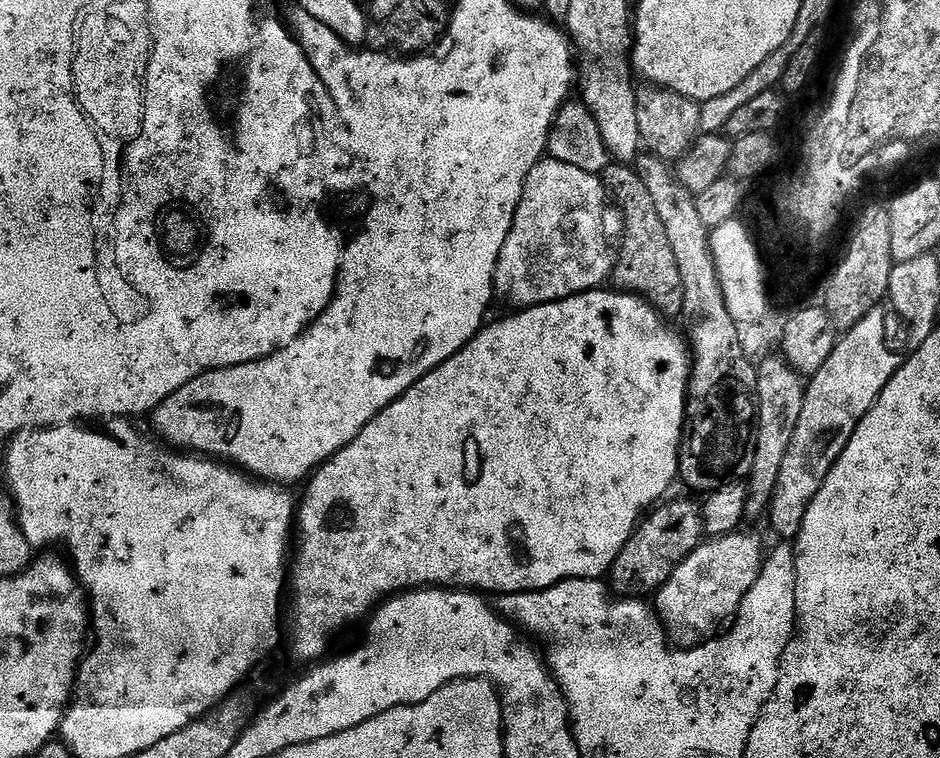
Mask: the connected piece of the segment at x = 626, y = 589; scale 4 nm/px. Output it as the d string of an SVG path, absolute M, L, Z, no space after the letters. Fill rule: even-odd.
M671 500L653 507L636 525L636 531L628 539L626 546L622 546L610 573L610 588L617 597L651 597L674 574L675 568L705 539L701 505L692 500Z

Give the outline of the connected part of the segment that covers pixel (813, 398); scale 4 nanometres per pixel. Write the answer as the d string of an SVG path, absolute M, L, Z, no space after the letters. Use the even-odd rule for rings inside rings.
M880 306L870 310L856 326L843 333L837 339L830 358L826 358L826 362L822 362L819 370L807 381L802 415L798 418L798 427L794 429L790 450L786 450L786 459L782 462L782 474L778 474L776 493L772 495L771 505L766 513L767 519L772 519L772 528L780 535L781 541L795 541L797 534L802 530L802 518L806 518L806 510L810 510L810 502L814 502L814 494L818 494L826 474L830 474L842 450L846 450L858 422L866 418L866 414L874 406L874 402L880 397L890 378L894 378L894 374L900 369L901 357L896 357L888 349L888 320L884 317L883 310L884 308Z

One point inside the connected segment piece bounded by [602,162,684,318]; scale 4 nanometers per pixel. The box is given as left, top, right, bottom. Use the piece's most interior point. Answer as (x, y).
(646, 267)

